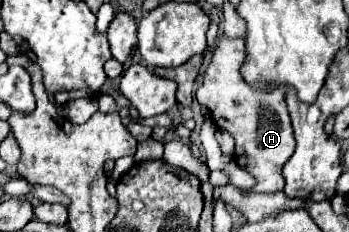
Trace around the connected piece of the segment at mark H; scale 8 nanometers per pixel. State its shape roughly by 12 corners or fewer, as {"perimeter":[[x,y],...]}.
{"perimeter":[[221,34],[195,96],[235,138],[253,190],[281,192],[295,148],[285,96],[245,82]]}

